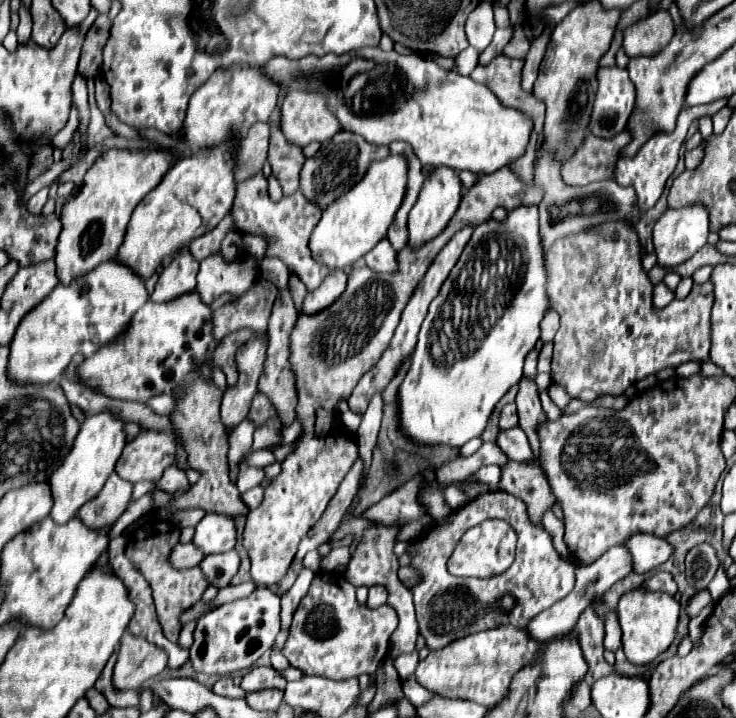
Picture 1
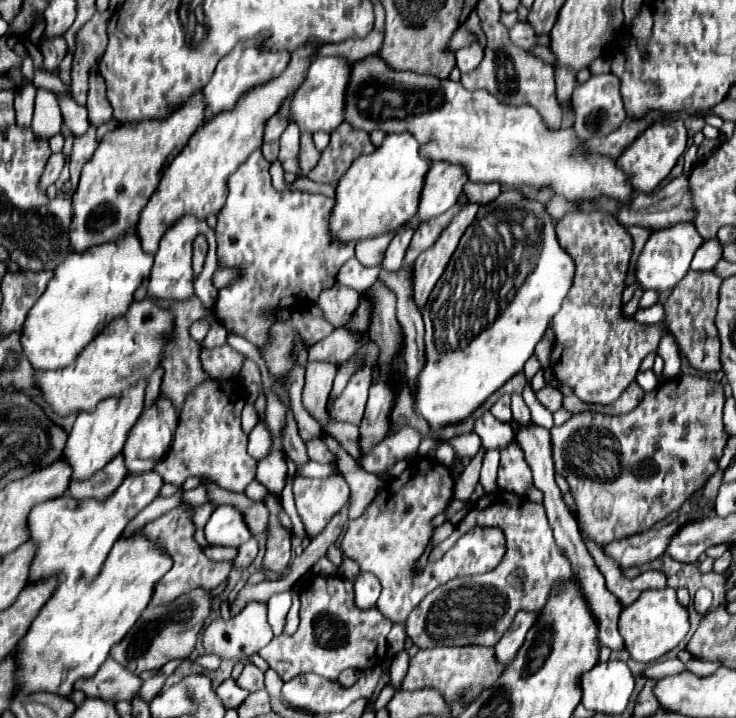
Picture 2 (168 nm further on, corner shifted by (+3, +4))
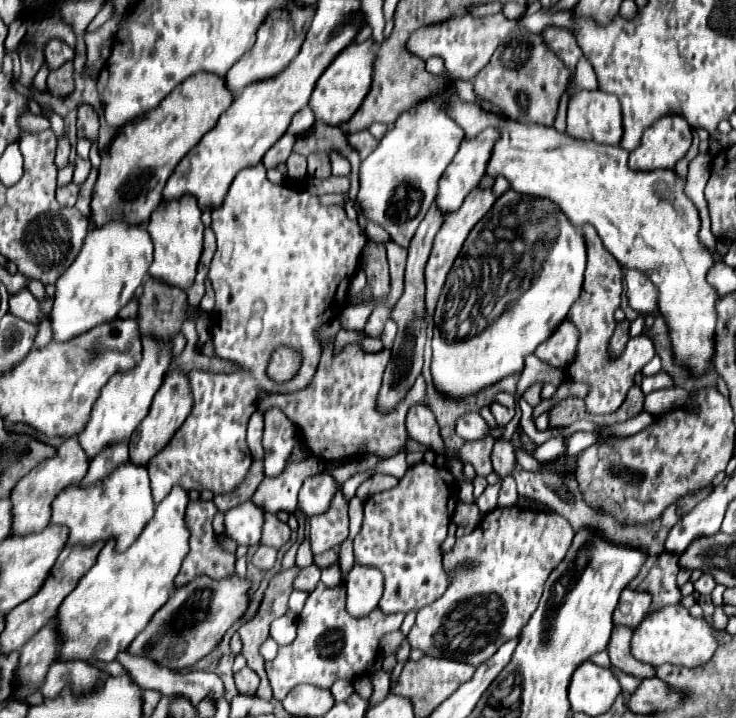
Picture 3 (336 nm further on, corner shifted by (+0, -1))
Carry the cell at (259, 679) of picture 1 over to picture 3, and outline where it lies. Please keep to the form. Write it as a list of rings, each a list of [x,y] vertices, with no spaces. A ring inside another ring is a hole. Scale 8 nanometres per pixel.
[[[243,667],[241,671],[235,673],[235,687],[237,687],[239,693],[253,695],[255,689],[257,689],[257,685],[259,685],[259,677],[249,667]]]

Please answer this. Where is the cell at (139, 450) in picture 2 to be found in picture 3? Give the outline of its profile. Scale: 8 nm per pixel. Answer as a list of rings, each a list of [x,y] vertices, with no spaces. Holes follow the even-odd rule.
[[[179,369],[169,371],[165,375],[165,379],[163,379],[163,385],[155,393],[155,399],[151,403],[149,415],[141,421],[141,425],[135,429],[133,437],[129,439],[129,457],[131,457],[131,463],[135,463],[135,465],[147,465],[147,461],[155,453],[159,453],[169,443],[169,439],[173,437],[173,433],[183,425],[183,421],[191,413],[191,407],[193,407],[193,395],[191,395],[191,385],[189,385],[187,373],[183,373]]]

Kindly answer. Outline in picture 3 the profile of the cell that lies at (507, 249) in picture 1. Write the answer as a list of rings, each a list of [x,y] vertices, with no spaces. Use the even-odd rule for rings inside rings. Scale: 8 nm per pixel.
[[[509,189],[505,195],[501,195],[497,199],[497,203],[493,205],[493,209],[469,233],[469,237],[467,237],[467,241],[465,241],[465,245],[463,245],[463,249],[461,249],[461,253],[459,253],[453,269],[451,269],[447,281],[445,281],[441,297],[437,301],[437,307],[435,307],[435,313],[433,313],[435,329],[433,329],[433,363],[431,363],[431,373],[433,373],[435,389],[441,391],[443,395],[449,395],[449,397],[467,397],[467,395],[473,395],[473,393],[477,393],[479,389],[483,389],[487,385],[497,383],[499,379],[503,379],[507,375],[521,373],[525,355],[533,353],[537,349],[537,345],[543,343],[547,337],[551,337],[551,333],[557,329],[557,325],[561,325],[567,319],[567,313],[569,313],[571,305],[577,301],[577,297],[581,293],[585,263],[587,263],[587,249],[585,249],[583,233],[565,217],[565,213],[561,213],[561,209],[553,201],[539,199],[539,197],[533,197],[533,195],[519,195],[513,189]],[[523,237],[535,237],[535,239],[529,239],[525,243]],[[537,241],[553,241],[553,245],[541,247]],[[505,275],[515,275],[515,277],[507,279]],[[461,327],[463,327],[463,331],[461,331]]]

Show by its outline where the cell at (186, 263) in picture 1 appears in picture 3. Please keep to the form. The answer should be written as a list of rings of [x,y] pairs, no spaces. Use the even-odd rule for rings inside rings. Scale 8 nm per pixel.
[[[183,195],[173,201],[163,201],[153,211],[147,231],[155,245],[149,277],[157,277],[159,281],[177,285],[181,289],[189,289],[197,273],[197,263],[201,257],[201,245],[203,245],[203,223],[201,223],[201,209],[197,205],[197,199],[193,195]]]

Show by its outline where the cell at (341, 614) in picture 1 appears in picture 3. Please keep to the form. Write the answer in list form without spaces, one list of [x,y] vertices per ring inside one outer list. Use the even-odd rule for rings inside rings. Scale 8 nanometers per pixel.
[[[319,581],[315,591],[309,593],[303,611],[297,617],[297,637],[291,645],[279,647],[273,661],[265,663],[267,679],[275,699],[283,699],[293,687],[311,683],[321,689],[330,687],[339,679],[353,681],[367,671],[367,665],[377,657],[379,639],[385,633],[397,631],[405,619],[405,613],[387,615],[381,609],[371,611],[363,619],[355,619],[345,609],[345,587],[327,587]]]

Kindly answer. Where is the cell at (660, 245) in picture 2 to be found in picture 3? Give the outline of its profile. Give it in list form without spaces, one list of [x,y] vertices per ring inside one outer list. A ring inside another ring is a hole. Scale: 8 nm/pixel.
[[[627,269],[624,274],[625,295],[631,309],[641,315],[657,311],[658,291],[651,280],[636,269]]]

